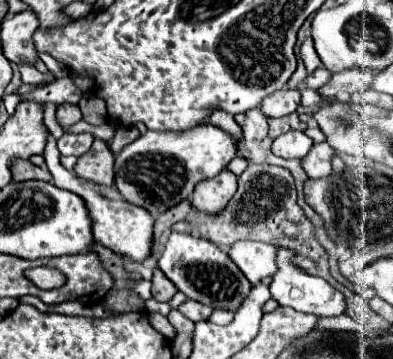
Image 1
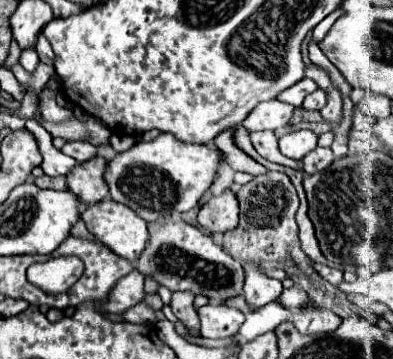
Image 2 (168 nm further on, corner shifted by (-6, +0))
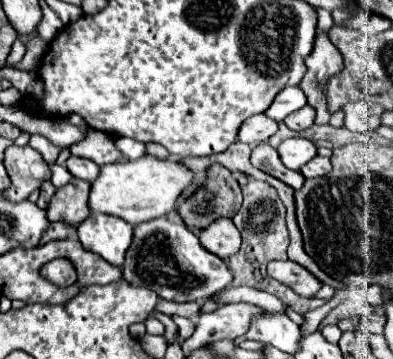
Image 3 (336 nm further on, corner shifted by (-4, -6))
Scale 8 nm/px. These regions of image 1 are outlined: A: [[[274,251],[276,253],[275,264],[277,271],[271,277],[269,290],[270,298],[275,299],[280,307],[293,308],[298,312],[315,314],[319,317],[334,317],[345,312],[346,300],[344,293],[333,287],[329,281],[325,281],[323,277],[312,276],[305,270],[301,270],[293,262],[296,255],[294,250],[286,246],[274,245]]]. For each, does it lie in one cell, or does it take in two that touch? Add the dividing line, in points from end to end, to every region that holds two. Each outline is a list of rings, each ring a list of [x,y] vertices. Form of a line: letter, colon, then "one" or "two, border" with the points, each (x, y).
A: one

